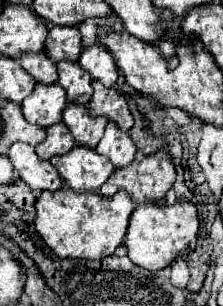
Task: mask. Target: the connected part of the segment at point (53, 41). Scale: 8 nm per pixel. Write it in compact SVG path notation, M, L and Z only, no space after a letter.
M49 26L49 36L45 40L45 56L51 62L59 60L69 60L77 62L81 56L83 44L81 44L81 34L79 28L51 28Z

